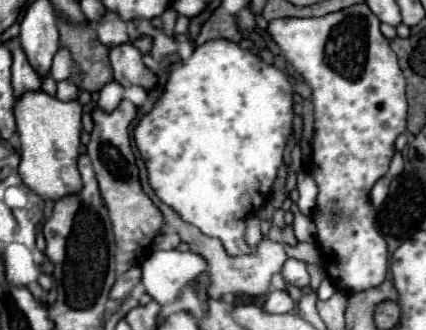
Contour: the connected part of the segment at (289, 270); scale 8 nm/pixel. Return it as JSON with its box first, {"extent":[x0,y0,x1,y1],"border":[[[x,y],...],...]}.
{"extent":[282,258,310,288],"border":[[[288,258],[284,268],[282,268],[282,276],[286,282],[298,286],[298,288],[306,288],[310,286],[310,274],[306,270],[306,264],[300,262],[300,260],[292,260]]]}

